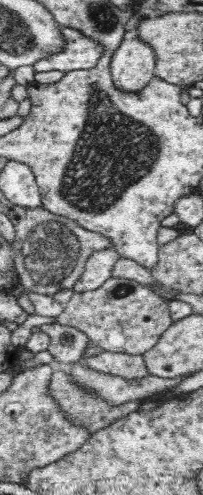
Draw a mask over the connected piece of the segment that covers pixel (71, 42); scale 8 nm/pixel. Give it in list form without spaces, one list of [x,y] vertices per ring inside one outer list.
[[[61,27],[61,32],[67,38],[67,45],[63,53],[57,53],[49,59],[37,61],[33,66],[36,73],[47,71],[69,72],[75,70],[93,69],[99,59],[107,53],[105,45],[89,36],[85,36],[83,32],[71,27]]]

